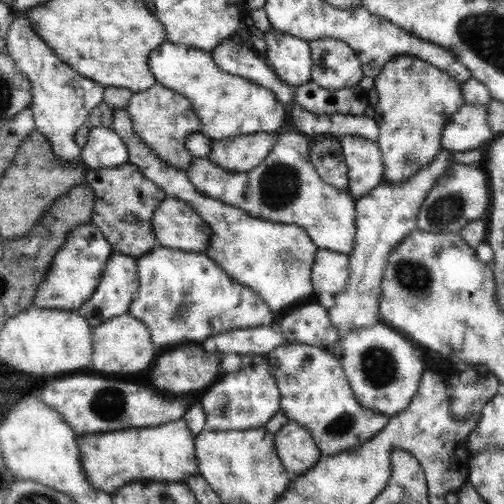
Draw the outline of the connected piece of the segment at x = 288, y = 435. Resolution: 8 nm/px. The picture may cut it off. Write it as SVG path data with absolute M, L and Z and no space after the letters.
M288 421L275 433L274 446L282 466L291 477L312 469L322 456L312 436L294 422Z

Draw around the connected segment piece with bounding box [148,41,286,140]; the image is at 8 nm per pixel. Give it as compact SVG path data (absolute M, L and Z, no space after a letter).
M164 41L148 54L148 65L158 84L188 99L200 118L199 131L210 139L277 132L286 120L284 105L272 90L220 69L209 51Z

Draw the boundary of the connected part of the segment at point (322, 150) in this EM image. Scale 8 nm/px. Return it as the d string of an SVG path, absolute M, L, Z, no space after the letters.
M330 137L313 144L310 147L310 162L324 182L348 192L347 166L338 139Z

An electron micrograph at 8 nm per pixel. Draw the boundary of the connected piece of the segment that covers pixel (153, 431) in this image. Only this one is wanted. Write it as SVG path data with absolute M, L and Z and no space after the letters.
M179 419L149 428L112 430L78 436L80 462L88 482L106 494L138 481L185 483L188 475L198 473L194 436L186 422Z

